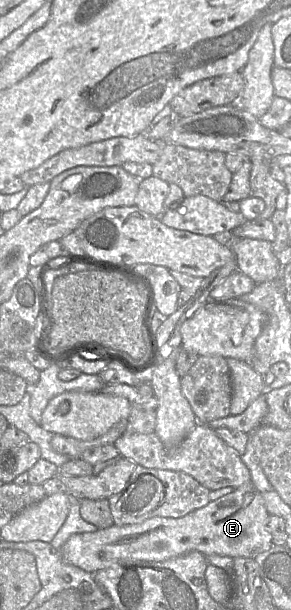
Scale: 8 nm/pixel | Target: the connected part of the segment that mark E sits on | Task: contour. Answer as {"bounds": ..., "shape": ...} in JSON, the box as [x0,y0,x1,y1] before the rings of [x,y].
{"bounds":[62,481,273,573],"shape":[[[251,481],[183,517],[154,517],[140,524],[114,524],[94,532],[74,534],[64,544],[62,555],[68,563],[90,573],[117,562],[160,562],[192,551],[205,556],[255,558],[273,545],[273,536],[267,529],[269,516],[262,493]]]}

